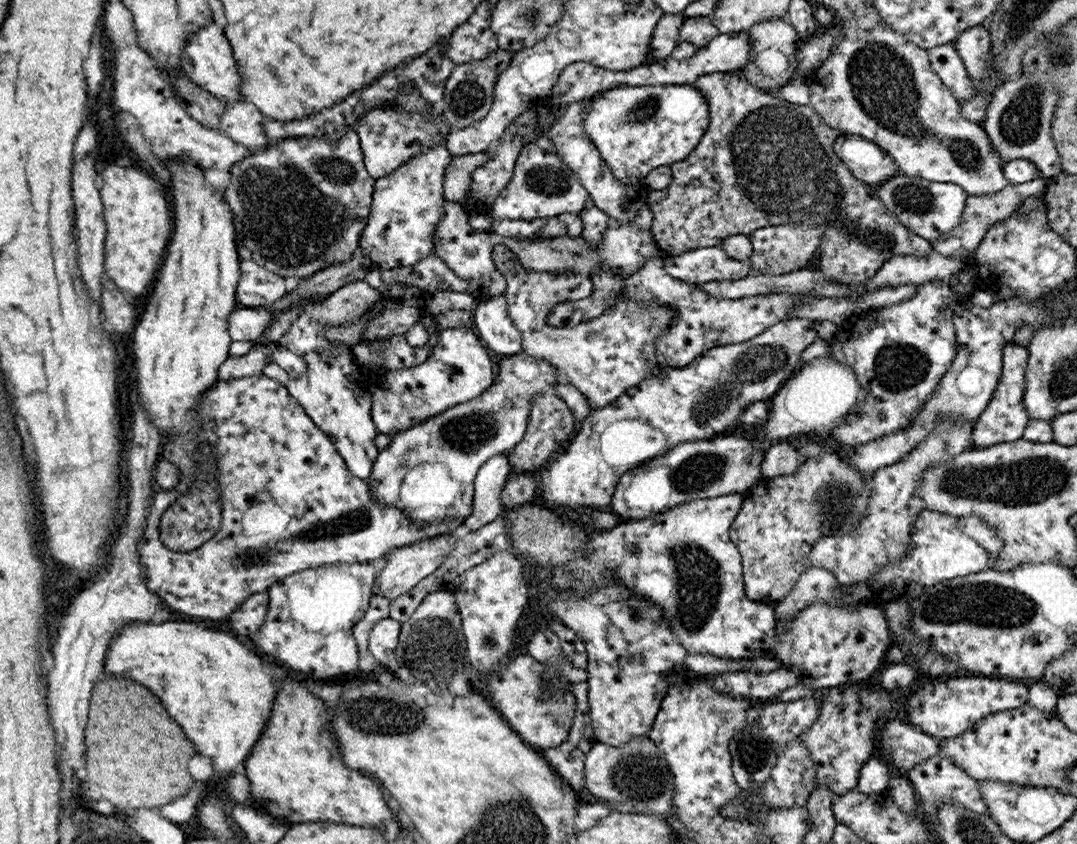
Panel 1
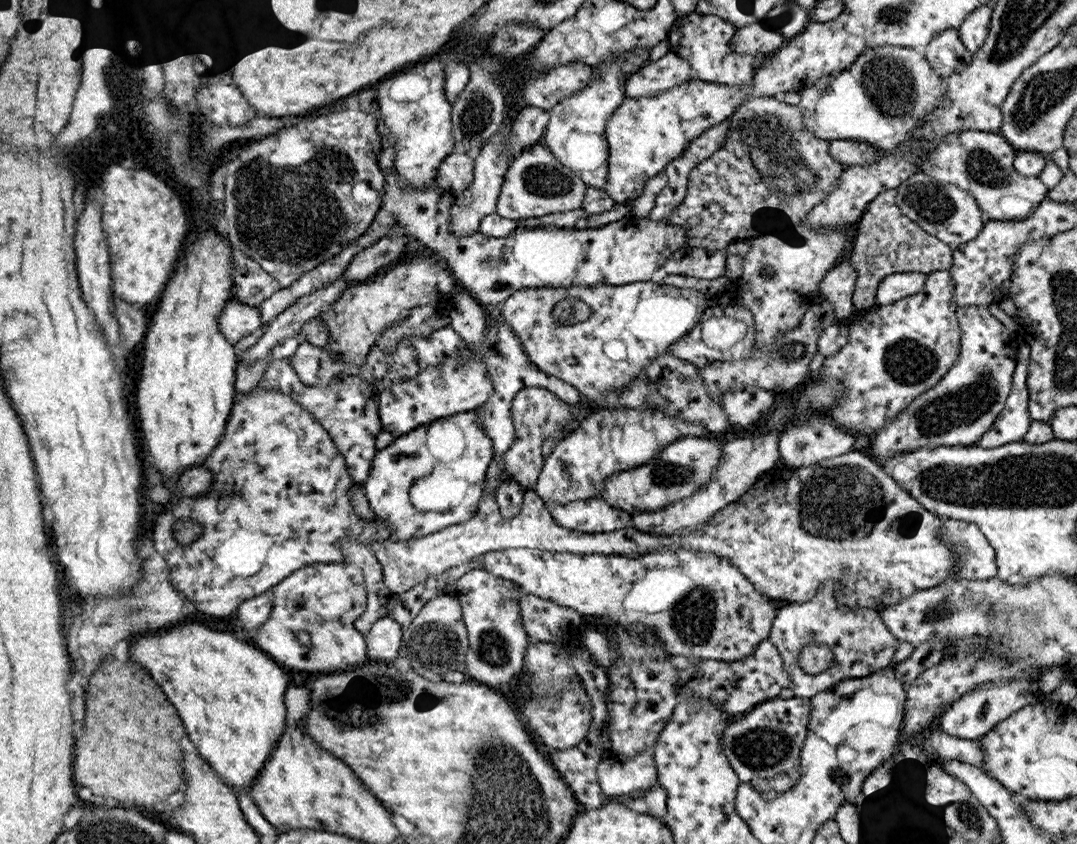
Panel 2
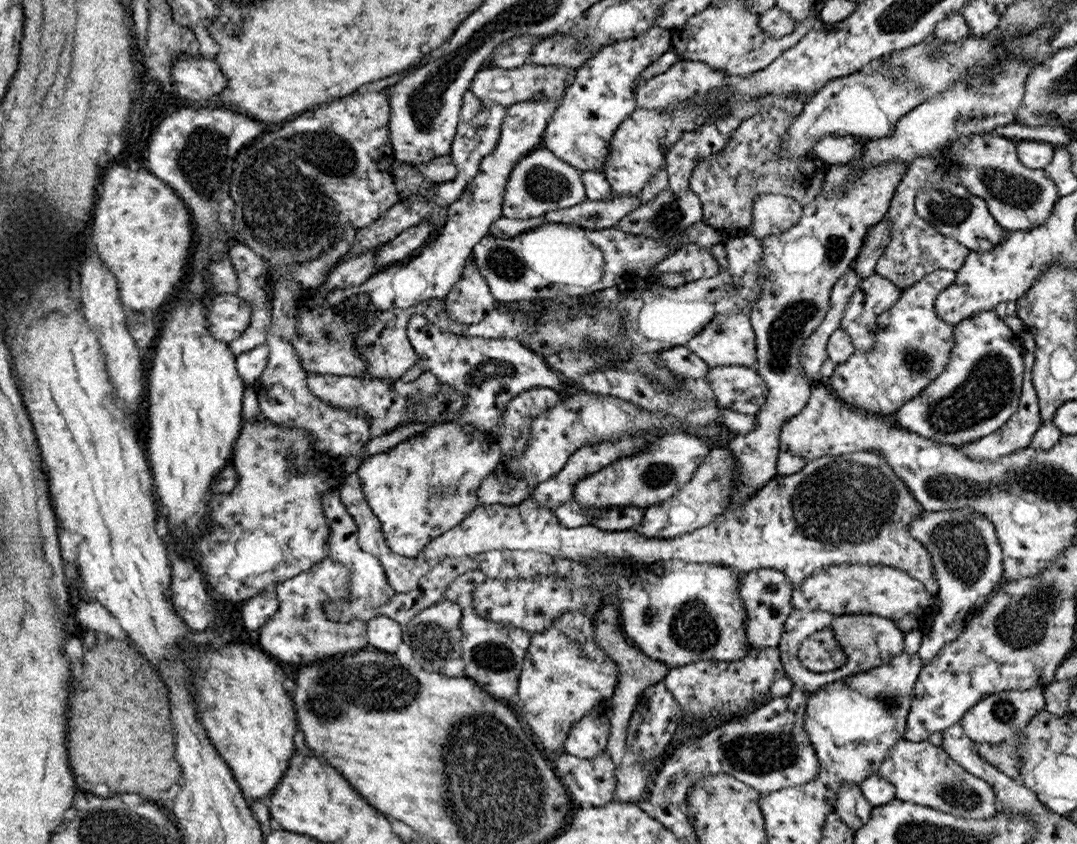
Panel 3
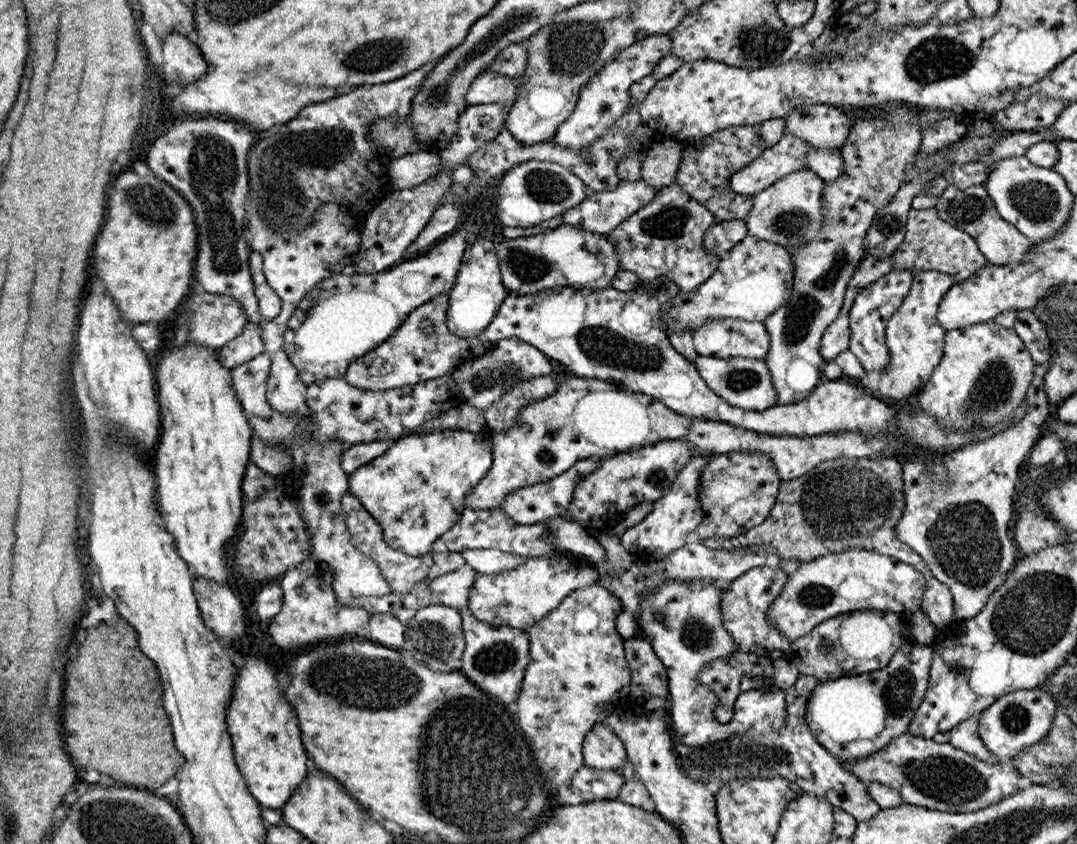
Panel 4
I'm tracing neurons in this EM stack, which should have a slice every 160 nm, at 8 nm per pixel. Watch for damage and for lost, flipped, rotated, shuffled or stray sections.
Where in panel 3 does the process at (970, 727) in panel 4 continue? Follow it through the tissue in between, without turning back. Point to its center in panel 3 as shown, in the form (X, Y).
(1059, 843)

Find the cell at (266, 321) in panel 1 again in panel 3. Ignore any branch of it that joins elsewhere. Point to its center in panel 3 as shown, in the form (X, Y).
(228, 316)

